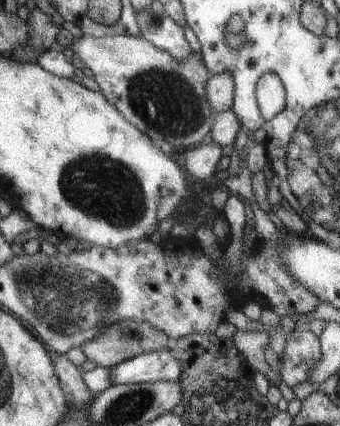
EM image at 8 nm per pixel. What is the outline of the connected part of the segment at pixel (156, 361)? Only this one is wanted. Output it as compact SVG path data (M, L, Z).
M172 347L167 350L159 350L156 352L143 352L136 355L135 358L129 358L124 362L107 368L110 373L112 385L115 384L140 384L158 381L180 381L183 373L183 362L175 359L172 353Z

